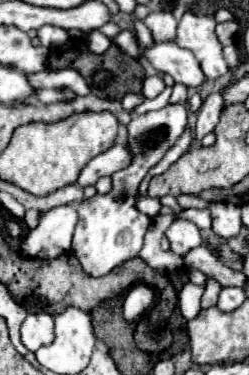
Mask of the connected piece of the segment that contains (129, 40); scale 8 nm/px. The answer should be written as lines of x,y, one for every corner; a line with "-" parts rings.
121,30
117,36
111,38
115,46
119,46
123,52
127,52
129,56
133,58
139,58
139,44
137,44
137,38
133,32
129,30

